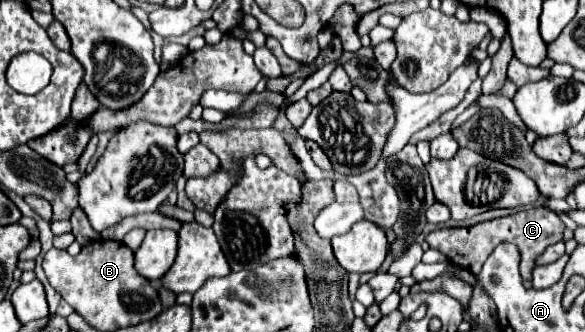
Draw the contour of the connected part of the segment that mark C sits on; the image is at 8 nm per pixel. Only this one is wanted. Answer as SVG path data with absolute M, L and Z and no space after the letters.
M533 208L533 210L515 212L515 214L509 214L503 218L495 218L489 222L481 222L475 226L439 228L439 230L433 230L425 240L429 242L431 248L443 252L453 264L457 264L473 274L481 272L481 266L491 256L491 252L495 250L497 244L513 242L521 252L521 276L523 276L523 280L531 280L537 258L545 252L547 246L563 240L563 230L565 230L565 224L561 222L561 218L555 212L551 212L547 208Z

